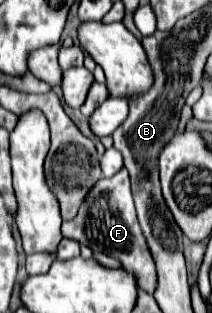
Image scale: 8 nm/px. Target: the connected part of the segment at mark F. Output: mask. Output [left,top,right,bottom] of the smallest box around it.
[61,167,157,295]

